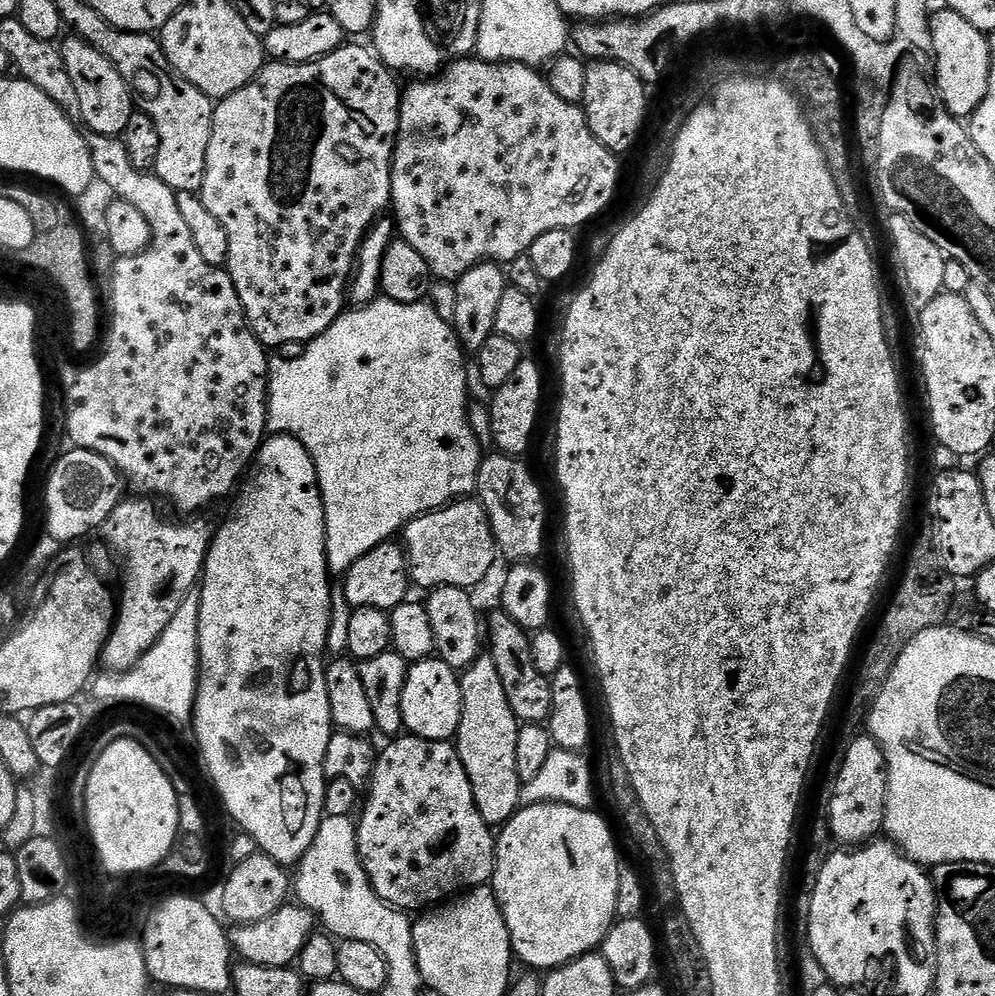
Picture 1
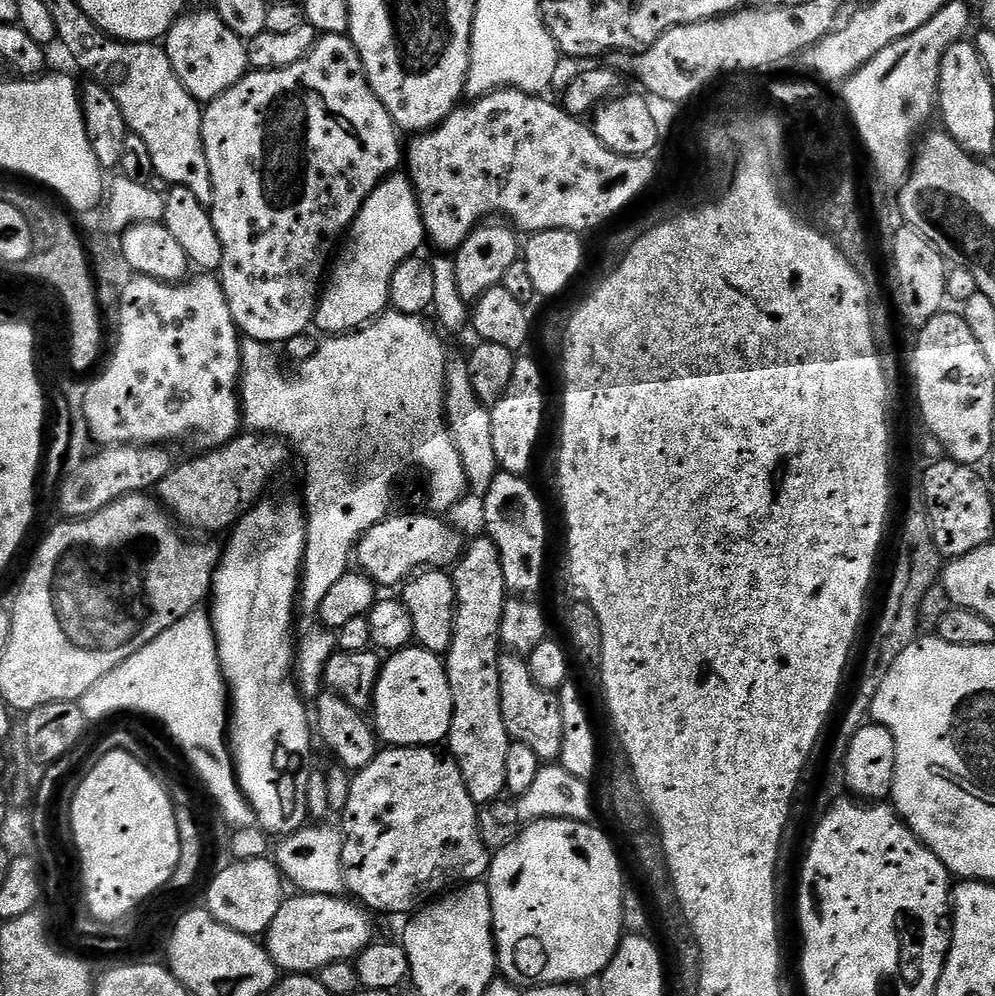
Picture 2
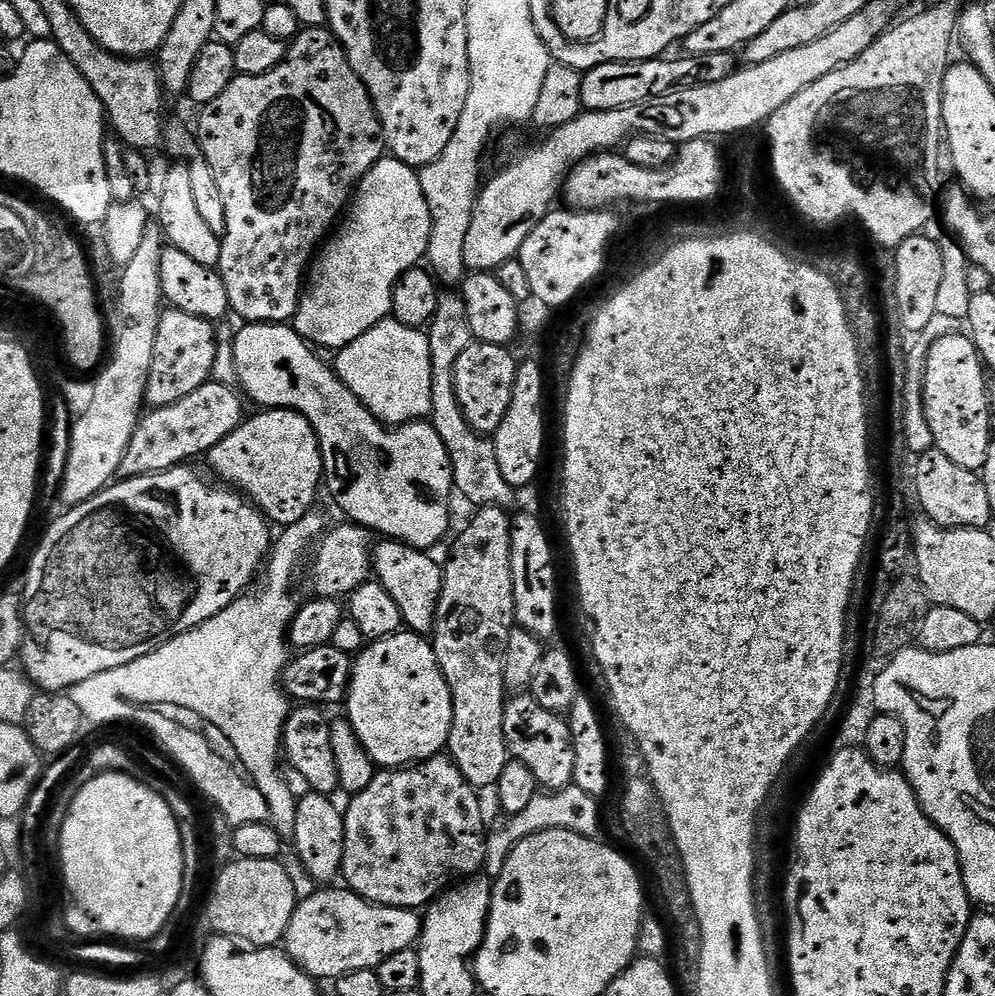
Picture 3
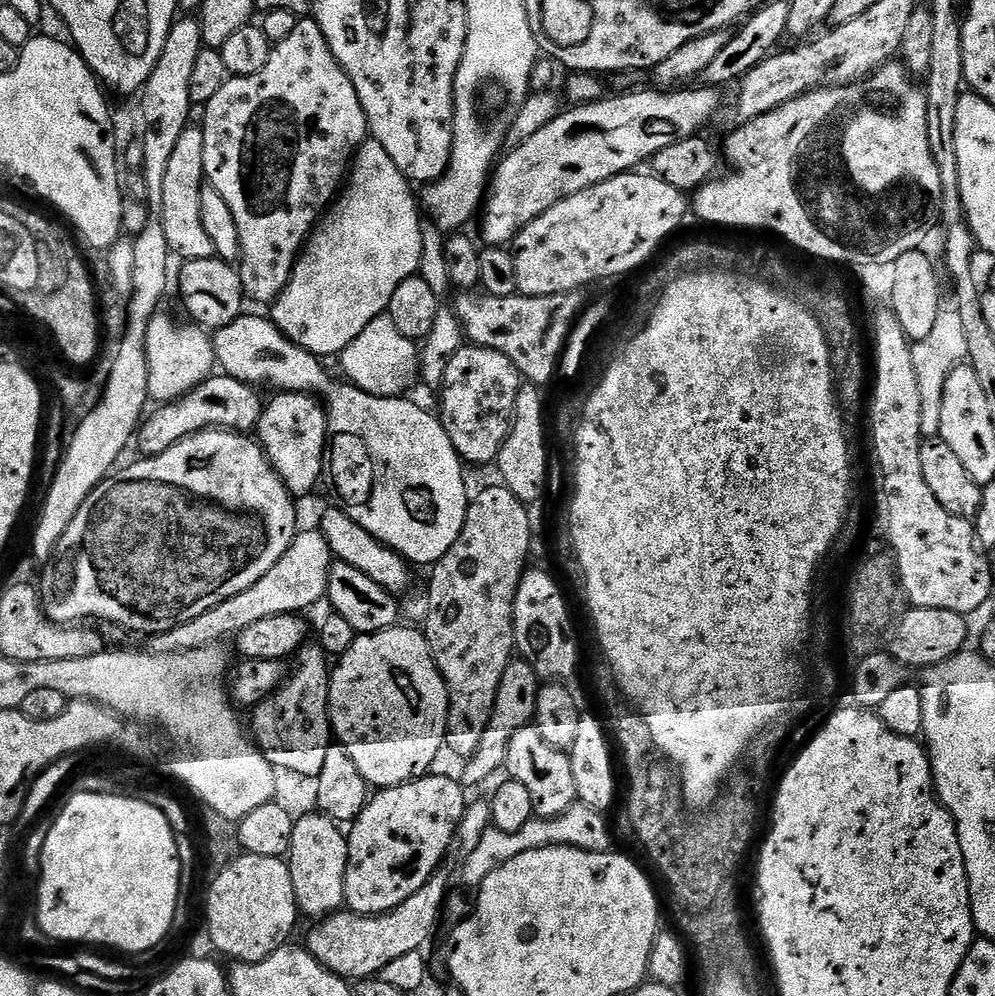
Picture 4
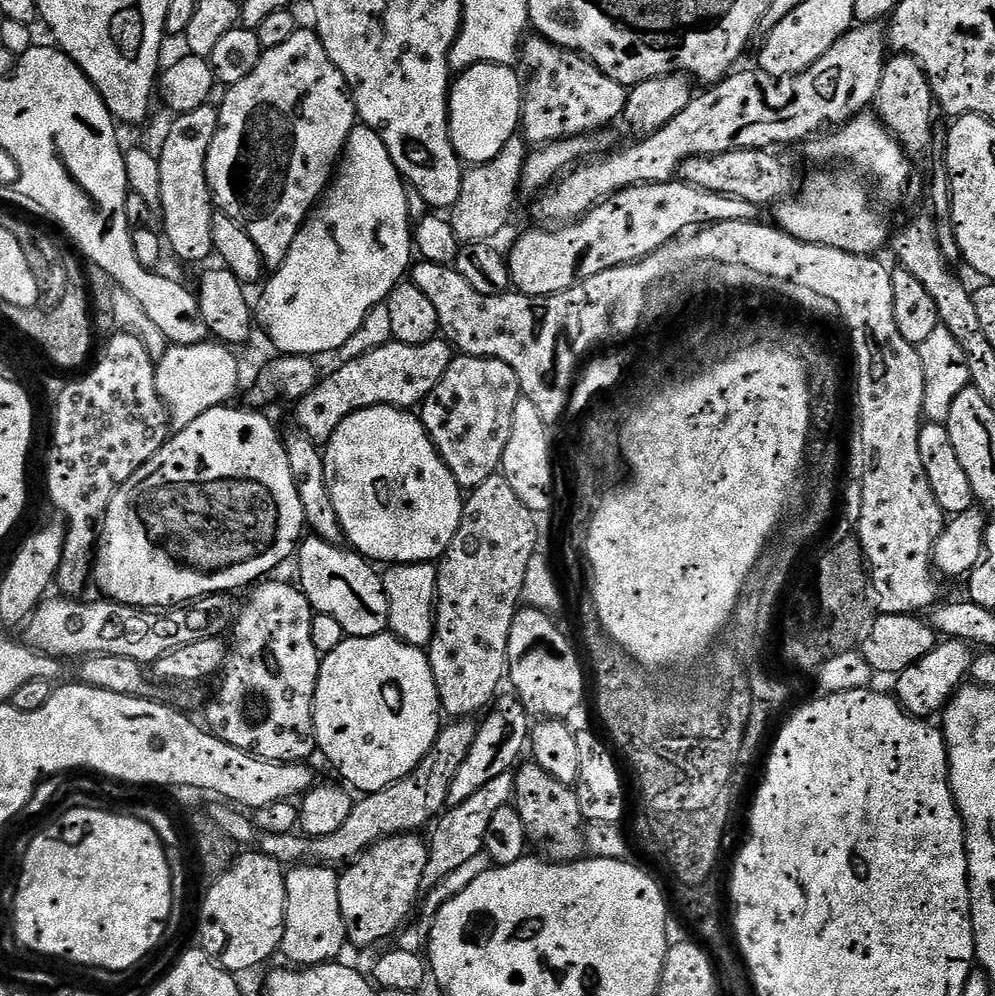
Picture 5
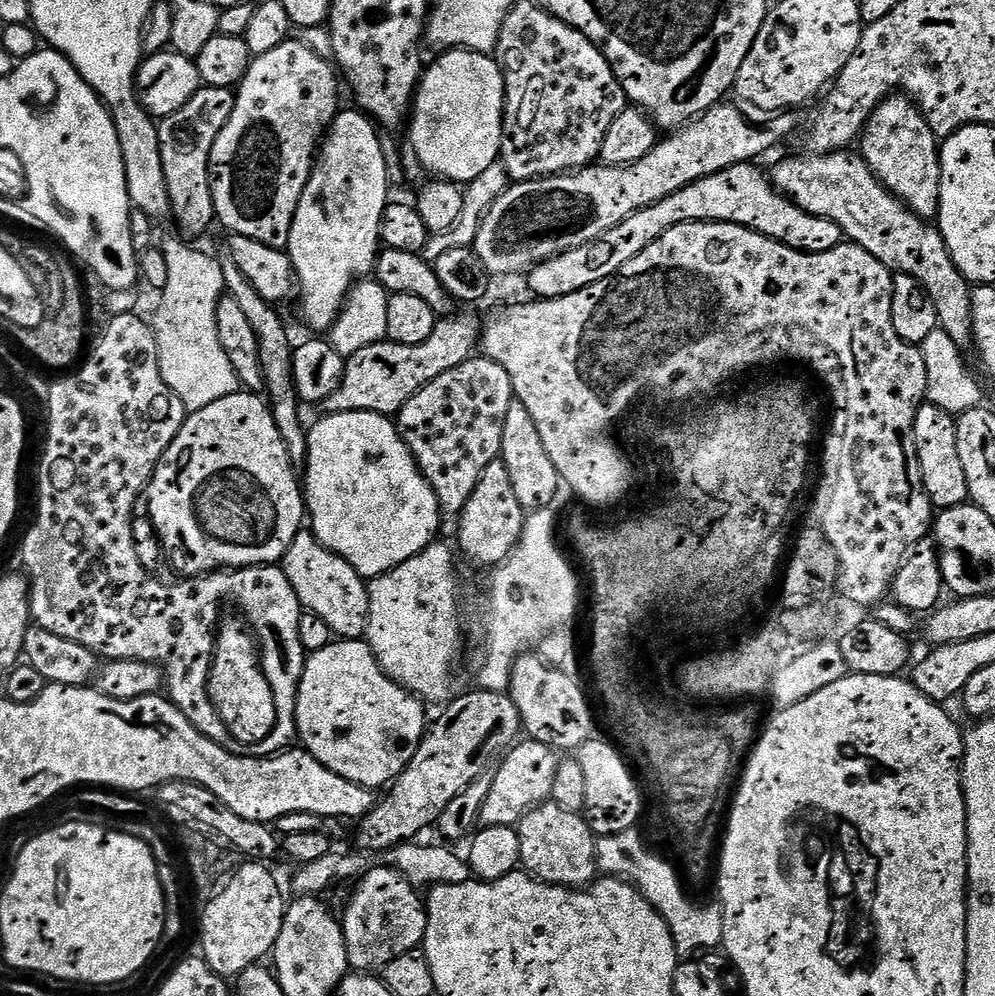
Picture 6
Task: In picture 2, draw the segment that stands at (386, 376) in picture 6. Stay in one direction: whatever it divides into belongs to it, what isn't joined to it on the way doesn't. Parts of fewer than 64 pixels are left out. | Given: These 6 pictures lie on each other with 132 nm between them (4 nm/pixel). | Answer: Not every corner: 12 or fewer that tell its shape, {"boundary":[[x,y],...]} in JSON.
{"boundary":[[241,434],[156,485],[181,525],[227,533],[287,466],[289,445]]}

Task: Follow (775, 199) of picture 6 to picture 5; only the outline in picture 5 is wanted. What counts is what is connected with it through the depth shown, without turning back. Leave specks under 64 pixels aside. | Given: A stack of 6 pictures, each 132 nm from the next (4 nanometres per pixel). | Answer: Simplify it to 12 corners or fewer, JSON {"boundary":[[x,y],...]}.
{"boundary":[[679,178],[630,186],[506,252],[511,287],[558,294],[757,205]]}

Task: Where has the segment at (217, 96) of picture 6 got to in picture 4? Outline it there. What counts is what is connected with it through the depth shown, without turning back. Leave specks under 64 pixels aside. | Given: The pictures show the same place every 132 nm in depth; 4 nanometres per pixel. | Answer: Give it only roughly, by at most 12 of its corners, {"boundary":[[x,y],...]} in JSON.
{"boundary":[[204,129],[178,138],[162,186],[169,253],[215,257],[202,226]]}

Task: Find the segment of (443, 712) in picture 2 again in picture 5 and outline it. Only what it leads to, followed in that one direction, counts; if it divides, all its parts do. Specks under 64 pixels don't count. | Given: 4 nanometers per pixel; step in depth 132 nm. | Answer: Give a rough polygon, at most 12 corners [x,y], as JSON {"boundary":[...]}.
{"boundary":[[345,638],[320,661],[319,755],[349,789],[411,774],[442,727],[427,651]]}

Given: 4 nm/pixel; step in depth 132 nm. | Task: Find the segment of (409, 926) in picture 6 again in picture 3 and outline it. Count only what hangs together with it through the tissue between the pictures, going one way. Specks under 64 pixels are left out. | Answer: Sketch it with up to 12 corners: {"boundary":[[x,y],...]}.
{"boundary":[[444,754],[343,809],[342,880],[420,910],[484,866],[484,812]]}

